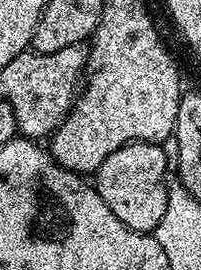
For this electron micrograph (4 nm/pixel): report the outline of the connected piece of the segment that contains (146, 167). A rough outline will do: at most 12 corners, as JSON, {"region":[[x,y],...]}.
{"region":[[132,141],[95,174],[127,227],[152,234],[167,211],[164,148]]}

